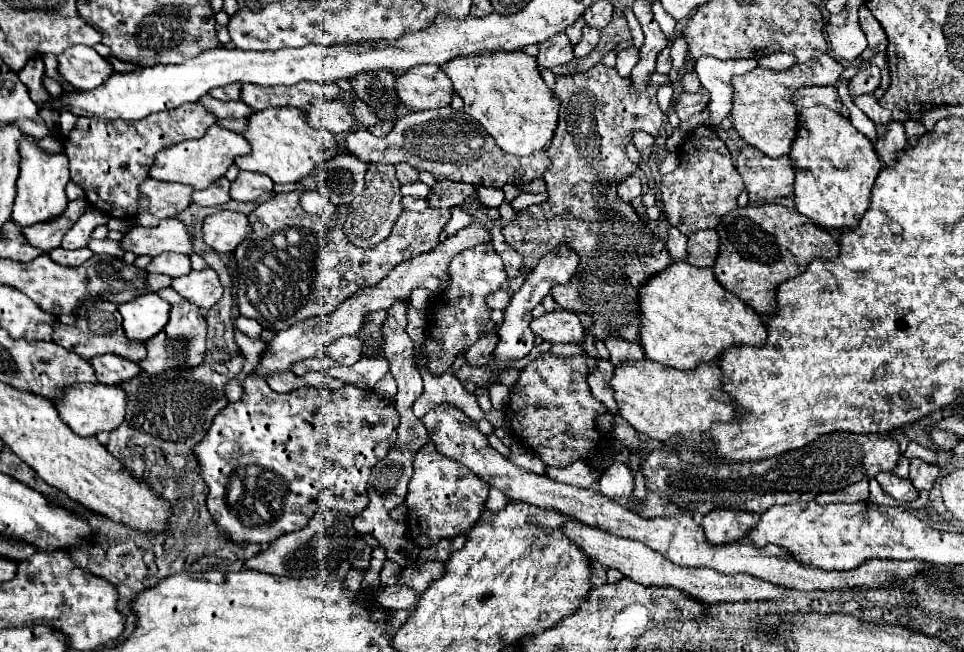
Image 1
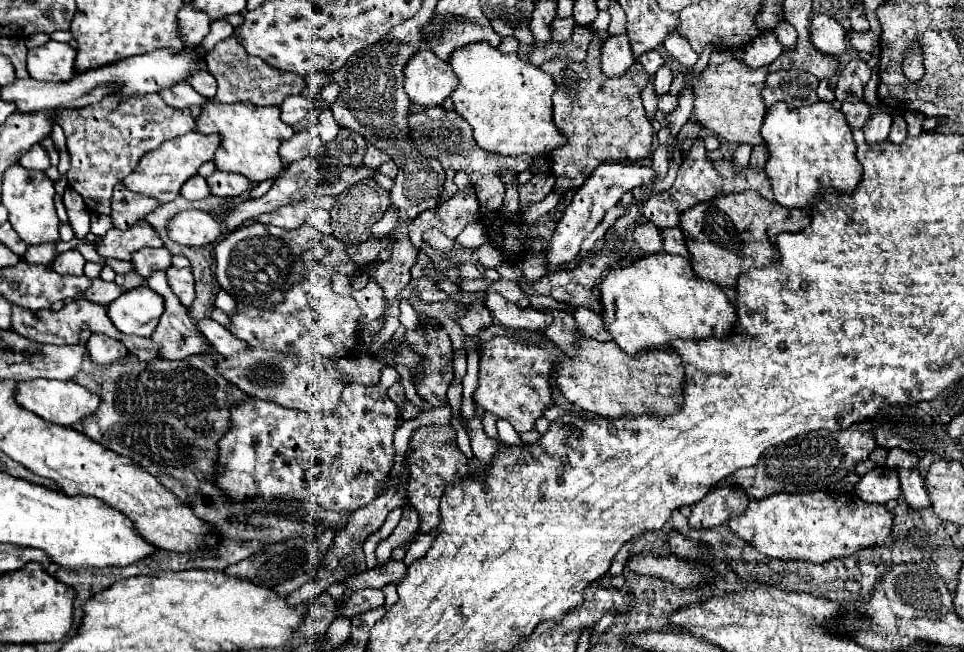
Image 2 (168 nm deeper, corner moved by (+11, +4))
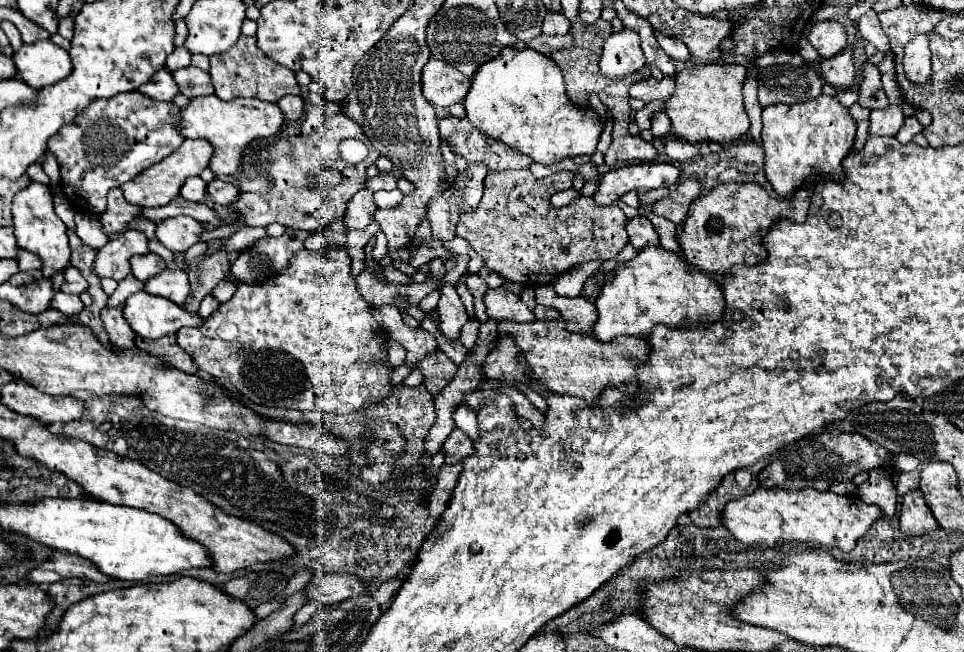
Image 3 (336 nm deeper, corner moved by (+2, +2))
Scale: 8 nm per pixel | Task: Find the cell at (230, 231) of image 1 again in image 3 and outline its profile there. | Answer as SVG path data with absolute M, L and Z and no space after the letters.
M190 216L166 218L166 220L158 222L158 228L156 228L158 240L174 254L186 252L190 246L198 244L202 232L204 232L204 226Z

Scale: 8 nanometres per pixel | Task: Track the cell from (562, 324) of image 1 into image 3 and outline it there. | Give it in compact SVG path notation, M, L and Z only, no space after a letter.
M494 288L488 290L484 296L486 312L494 320L514 320L514 322L534 322L534 312L526 308L526 304L520 300L520 296L508 292L506 288Z

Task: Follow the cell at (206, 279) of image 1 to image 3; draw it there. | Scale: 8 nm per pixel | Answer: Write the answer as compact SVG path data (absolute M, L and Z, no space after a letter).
M176 268L176 270L162 270L158 276L150 278L146 282L146 292L168 298L176 304L184 304L186 298L190 296L192 288L190 288L190 280L188 280L188 272Z

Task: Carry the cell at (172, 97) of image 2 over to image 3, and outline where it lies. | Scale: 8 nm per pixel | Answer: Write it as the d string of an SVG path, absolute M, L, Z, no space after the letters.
M166 70L158 72L158 78L154 78L154 82L150 82L150 86L142 86L140 92L150 96L150 98L164 100L164 102L172 102L174 96L180 94L174 76L170 72L166 72Z

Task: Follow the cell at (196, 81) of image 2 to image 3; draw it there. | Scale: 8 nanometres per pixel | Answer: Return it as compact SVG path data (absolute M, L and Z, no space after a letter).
M186 66L174 72L174 80L180 86L180 92L188 98L198 98L198 96L210 96L214 94L214 86L210 80L208 72L202 72L200 68Z

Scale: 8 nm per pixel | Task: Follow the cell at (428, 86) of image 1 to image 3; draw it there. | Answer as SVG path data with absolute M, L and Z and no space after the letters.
M430 58L422 70L422 94L434 106L452 106L462 102L470 90L470 80L452 64Z

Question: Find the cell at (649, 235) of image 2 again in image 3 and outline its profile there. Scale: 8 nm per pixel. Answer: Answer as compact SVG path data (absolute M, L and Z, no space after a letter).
M636 216L636 218L630 218L626 222L626 230L628 230L628 238L630 238L630 244L636 248L636 250L644 250L648 246L660 246L658 242L658 234L652 226L652 222L644 216Z

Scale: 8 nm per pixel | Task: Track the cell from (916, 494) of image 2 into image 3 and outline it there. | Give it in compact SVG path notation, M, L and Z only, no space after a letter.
M918 488L910 490L902 498L900 524L902 524L902 530L908 534L926 534L926 532L936 530L938 522L934 514L928 510L928 504Z

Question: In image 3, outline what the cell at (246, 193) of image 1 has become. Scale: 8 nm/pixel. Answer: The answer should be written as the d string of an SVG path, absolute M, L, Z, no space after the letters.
M214 178L210 184L208 184L208 196L214 204L220 204L220 206L226 206L226 204L234 204L238 200L238 194L240 190L230 184L230 182L222 182L218 178Z

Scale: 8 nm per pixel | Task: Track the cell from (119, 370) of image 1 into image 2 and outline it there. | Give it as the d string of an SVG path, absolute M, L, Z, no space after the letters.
M91 334L87 342L87 352L95 364L111 364L123 356L127 356L127 348L105 334Z

